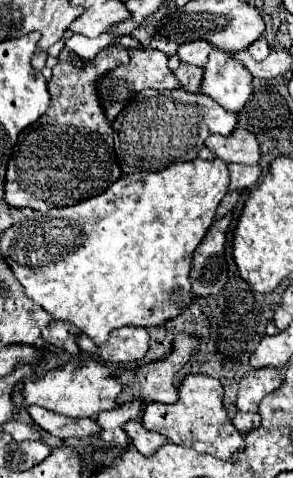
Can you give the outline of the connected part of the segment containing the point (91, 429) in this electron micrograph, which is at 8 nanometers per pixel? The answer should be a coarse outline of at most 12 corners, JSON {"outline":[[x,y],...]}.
{"outline":[[38,405],[28,413],[50,435],[94,437],[100,425],[94,419],[72,419]]}

